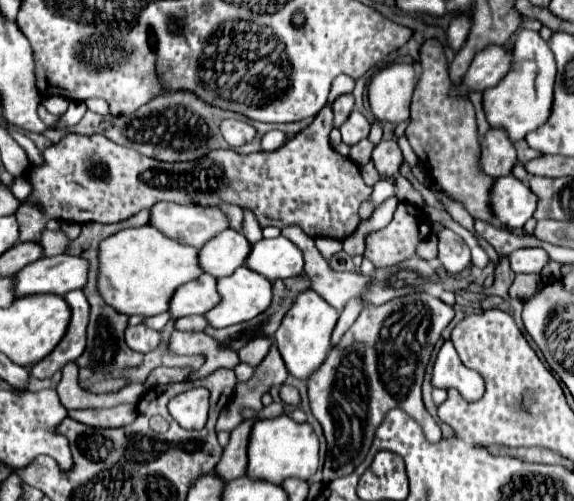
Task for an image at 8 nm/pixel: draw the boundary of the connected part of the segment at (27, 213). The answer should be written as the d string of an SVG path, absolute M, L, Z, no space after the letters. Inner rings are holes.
M326 105L312 121L310 127L306 127L302 133L298 133L294 139L288 139L280 149L272 151L272 153L266 153L266 151L258 151L258 153L250 153L250 155L238 155L234 151L212 151L210 155L198 159L198 161L190 161L190 163L164 163L164 161L158 161L158 159L150 159L146 155L140 155L138 151L134 149L128 149L128 147L122 147L122 145L116 145L112 143L110 139L106 139L104 135L90 135L90 137L80 137L76 133L66 133L62 137L60 143L56 145L50 145L48 149L42 151L44 155L44 165L42 167L30 167L26 179L32 183L34 191L32 195L26 199L26 203L20 207L20 211L16 213L18 217L18 223L20 223L20 241L40 241L40 235L46 227L46 221L48 219L56 219L56 221L72 221L72 223L90 223L90 221L98 221L98 223L118 223L118 221L124 221L132 215L136 215L136 211L144 209L144 207L152 207L156 201L174 201L174 203L180 203L180 205L190 205L190 203L196 203L196 205L218 205L222 201L228 201L228 203L234 203L234 205L240 205L240 207L248 207L254 211L254 215L258 217L258 223L260 227L268 227L268 225L274 225L274 227L286 227L286 225L300 225L310 237L332 237L332 239L344 239L348 235L352 235L358 227L358 207L362 201L366 201L370 197L370 191L372 187L368 187L364 181L362 181L362 175L360 175L360 169L358 165L350 159L350 157L342 157L336 149L330 147L328 143L328 135L332 131L332 109ZM34 203L40 203L42 205L42 211L34 207Z

